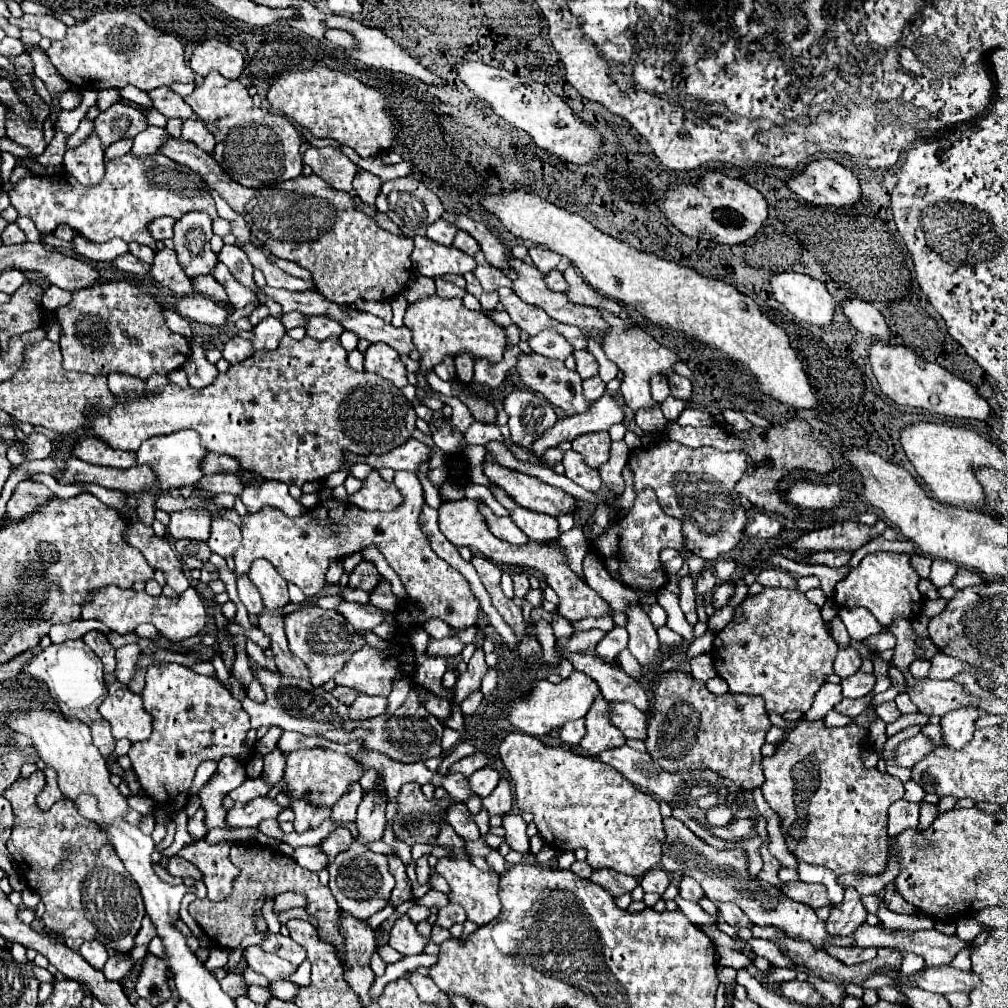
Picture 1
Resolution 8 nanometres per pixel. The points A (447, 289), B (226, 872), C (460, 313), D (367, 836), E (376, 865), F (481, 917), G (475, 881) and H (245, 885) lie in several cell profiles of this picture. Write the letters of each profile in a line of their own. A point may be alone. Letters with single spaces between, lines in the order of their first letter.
A
B
C
D
E
F G
H

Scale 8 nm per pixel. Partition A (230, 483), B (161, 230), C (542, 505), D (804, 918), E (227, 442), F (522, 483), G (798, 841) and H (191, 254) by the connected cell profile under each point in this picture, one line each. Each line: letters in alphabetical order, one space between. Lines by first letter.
A
B
C F
D
E
G
H

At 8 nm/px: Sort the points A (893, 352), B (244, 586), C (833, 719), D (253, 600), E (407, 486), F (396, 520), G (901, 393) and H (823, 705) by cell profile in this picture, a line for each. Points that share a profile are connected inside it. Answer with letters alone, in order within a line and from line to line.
A G
B D
C
E F
H

